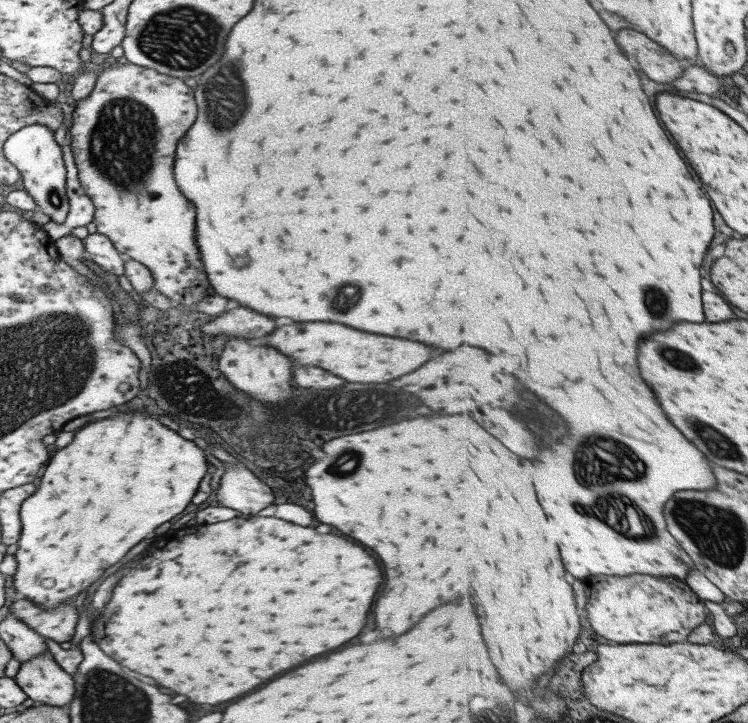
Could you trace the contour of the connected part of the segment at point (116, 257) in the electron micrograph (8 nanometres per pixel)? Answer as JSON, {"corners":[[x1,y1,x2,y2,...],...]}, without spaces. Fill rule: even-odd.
{"corners":[[96,231,83,239,83,245,87,257,96,262,98,266,112,272,112,274,116,274,118,277,125,274,125,257,116,250,116,247,107,236]]}

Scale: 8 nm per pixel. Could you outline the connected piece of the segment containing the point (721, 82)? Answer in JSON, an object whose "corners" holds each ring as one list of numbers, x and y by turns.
{"corners":[[690,65,682,78,674,80,674,86,678,86,680,90,688,90,688,92,718,96,722,93,720,86,728,85,727,82,728,80,710,72,705,66]]}

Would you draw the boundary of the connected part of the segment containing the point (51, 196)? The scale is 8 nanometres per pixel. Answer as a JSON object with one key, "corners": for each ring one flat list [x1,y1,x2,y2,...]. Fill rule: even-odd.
{"corners":[[33,124,11,134,3,144,3,153,21,172,21,188,34,200,44,214,50,216,52,222,62,224,69,212,69,200,66,192,67,170,61,146,58,145,52,133,43,124]]}

